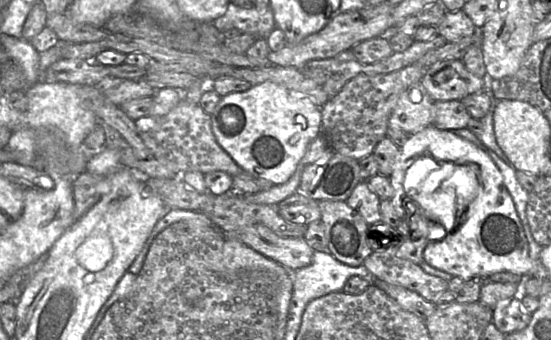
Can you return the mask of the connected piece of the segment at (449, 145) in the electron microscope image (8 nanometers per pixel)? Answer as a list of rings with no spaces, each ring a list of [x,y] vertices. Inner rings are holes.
[[[427,126],[410,134],[400,145],[389,180],[393,188],[391,202],[399,218],[404,216],[405,199],[409,198],[446,229],[442,239],[431,241],[424,248],[423,259],[427,264],[464,280],[484,279],[500,271],[526,275],[532,270],[528,241],[503,176],[488,154],[475,144],[450,130]]]

